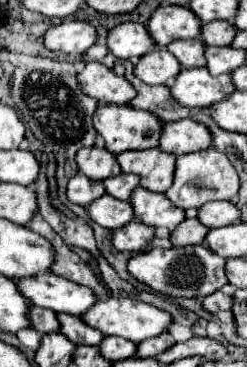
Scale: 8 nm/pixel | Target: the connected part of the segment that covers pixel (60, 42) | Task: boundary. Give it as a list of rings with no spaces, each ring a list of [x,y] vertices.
[[[64,21],[60,25],[52,25],[42,35],[42,41],[50,51],[82,55],[96,43],[96,29],[86,21]]]

